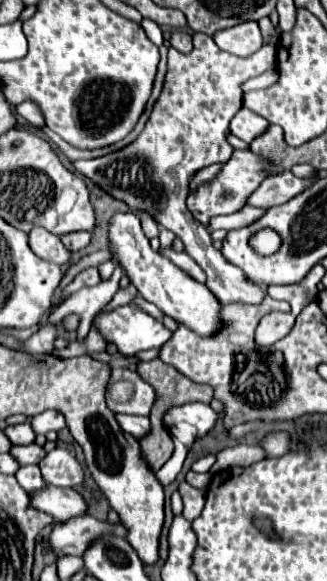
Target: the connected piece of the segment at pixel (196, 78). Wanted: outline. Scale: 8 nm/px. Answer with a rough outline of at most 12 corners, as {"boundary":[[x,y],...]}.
{"boundary":[[194,34],[168,50],[140,136],[74,168],[174,232],[222,306],[264,290],[186,208],[198,170],[226,162],[242,84],[276,66]]}

